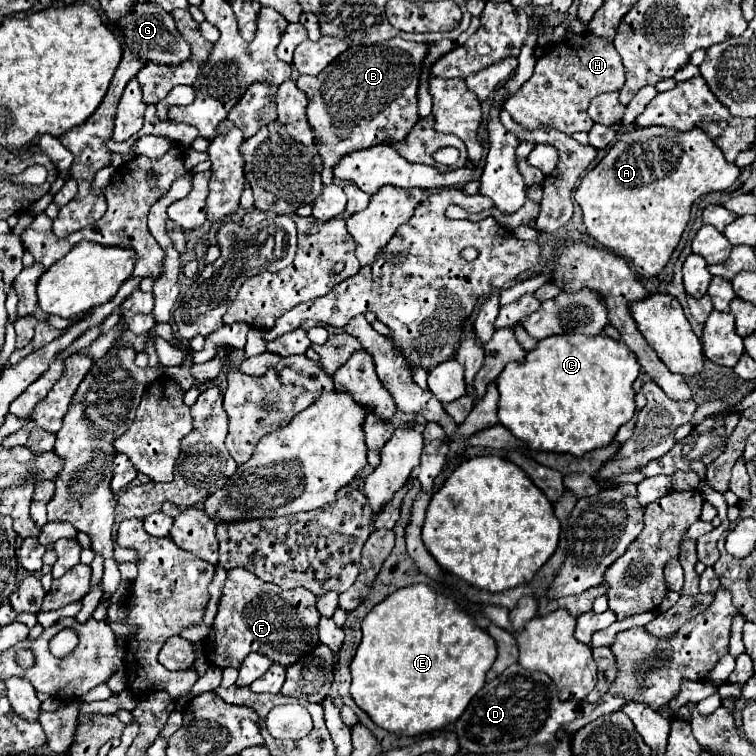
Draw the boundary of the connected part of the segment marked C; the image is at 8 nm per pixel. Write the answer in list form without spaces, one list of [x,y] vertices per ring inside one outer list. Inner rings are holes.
[[[561,334],[539,340],[527,354],[525,364],[509,364],[497,378],[499,390],[499,422],[513,432],[519,440],[525,440],[533,450],[567,452],[583,456],[595,448],[609,446],[617,430],[629,422],[635,414],[635,390],[633,382],[639,376],[639,362],[625,342],[609,336],[585,336],[585,334]]]

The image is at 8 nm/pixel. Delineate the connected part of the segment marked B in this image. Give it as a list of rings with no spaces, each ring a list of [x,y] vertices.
[[[393,38],[377,46],[353,46],[347,54],[341,54],[337,60],[333,60],[333,64],[325,68],[325,72],[319,72],[317,76],[297,78],[297,88],[303,90],[309,98],[307,118],[315,132],[317,148],[321,152],[325,168],[333,168],[343,156],[351,154],[351,150],[355,152],[377,144],[403,142],[407,138],[409,130],[417,124],[417,80],[425,54],[425,44]]]

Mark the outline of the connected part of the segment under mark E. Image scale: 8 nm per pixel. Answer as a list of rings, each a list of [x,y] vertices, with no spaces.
[[[413,584],[389,594],[361,622],[363,640],[351,662],[351,696],[371,720],[395,734],[417,736],[449,726],[465,712],[469,700],[483,688],[485,674],[495,660],[495,640],[451,598],[427,584]]]

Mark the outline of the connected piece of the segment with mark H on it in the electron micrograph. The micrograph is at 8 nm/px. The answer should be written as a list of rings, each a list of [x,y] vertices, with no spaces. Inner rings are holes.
[[[585,32],[577,44],[563,44],[553,46],[547,50],[547,54],[535,64],[535,72],[517,92],[517,96],[511,96],[503,108],[517,120],[521,126],[533,130],[533,128],[555,128],[571,136],[573,132],[589,132],[593,126],[593,120],[587,114],[589,102],[601,94],[615,88],[621,88],[625,82],[625,72],[621,58],[611,42],[597,40],[595,36],[589,36]]]

